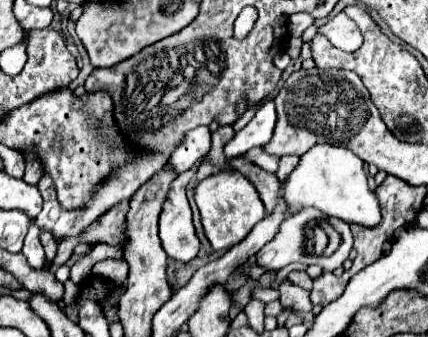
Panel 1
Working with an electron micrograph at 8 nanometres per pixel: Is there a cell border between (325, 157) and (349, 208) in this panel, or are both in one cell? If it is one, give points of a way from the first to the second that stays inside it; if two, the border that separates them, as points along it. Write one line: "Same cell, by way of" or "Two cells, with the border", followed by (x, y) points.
Same cell, by way of (341, 183)

